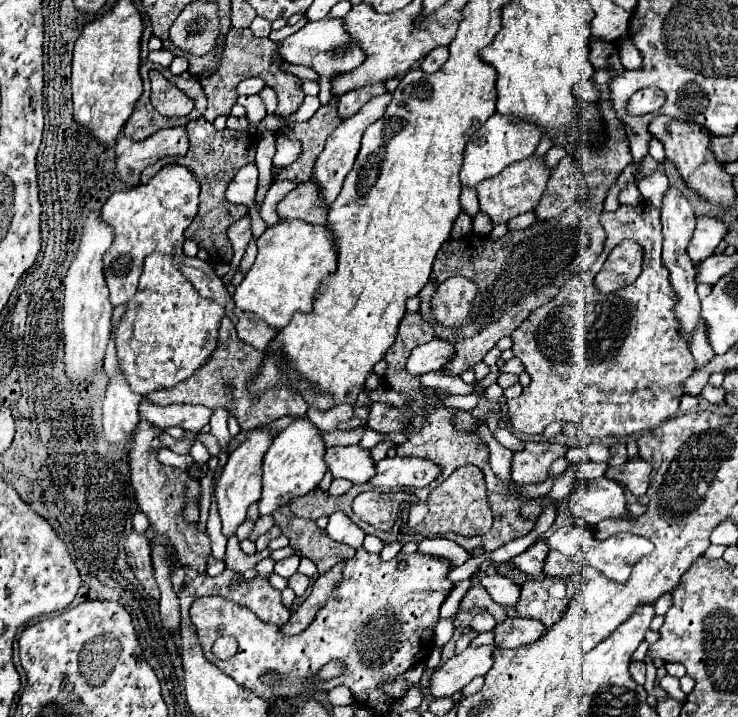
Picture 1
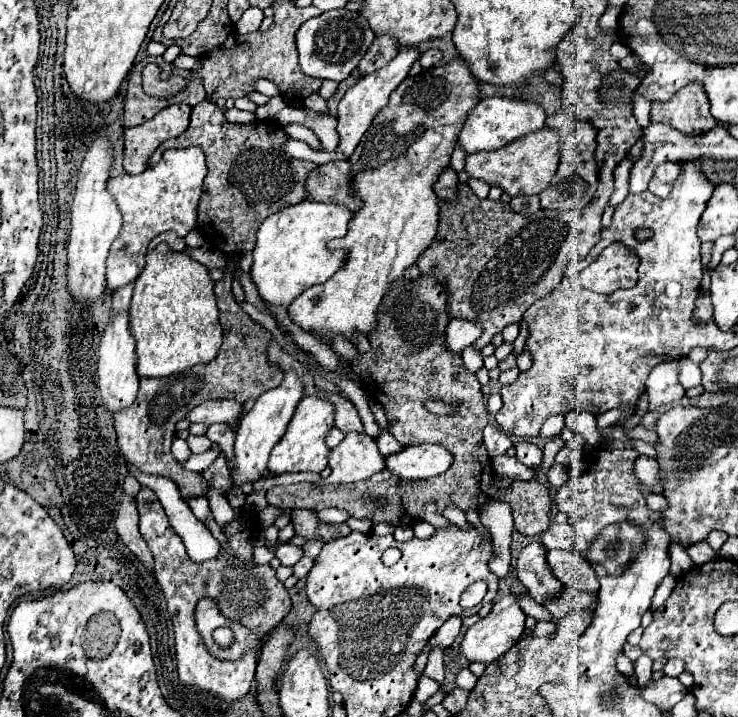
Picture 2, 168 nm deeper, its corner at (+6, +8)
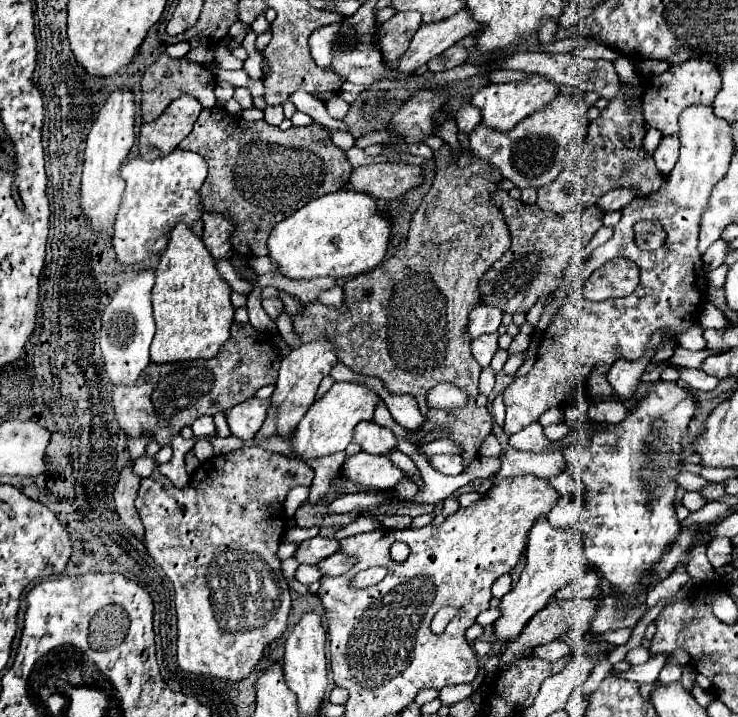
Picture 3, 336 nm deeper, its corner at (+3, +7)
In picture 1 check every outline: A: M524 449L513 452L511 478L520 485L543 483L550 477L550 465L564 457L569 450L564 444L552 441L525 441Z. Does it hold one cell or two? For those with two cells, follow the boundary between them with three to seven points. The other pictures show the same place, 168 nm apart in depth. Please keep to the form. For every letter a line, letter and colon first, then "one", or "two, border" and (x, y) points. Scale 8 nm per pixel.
A: one

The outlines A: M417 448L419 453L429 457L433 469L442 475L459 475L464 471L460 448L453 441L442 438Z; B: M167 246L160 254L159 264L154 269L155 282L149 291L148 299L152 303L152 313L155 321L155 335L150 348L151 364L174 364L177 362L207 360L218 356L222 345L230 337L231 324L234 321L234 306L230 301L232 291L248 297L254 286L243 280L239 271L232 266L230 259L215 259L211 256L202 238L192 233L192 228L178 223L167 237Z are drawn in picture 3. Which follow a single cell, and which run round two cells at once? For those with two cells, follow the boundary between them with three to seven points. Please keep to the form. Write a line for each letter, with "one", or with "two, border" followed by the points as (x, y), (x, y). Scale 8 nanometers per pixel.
A: two, border (459, 454), (435, 453), (429, 457)
B: two, border (216, 259), (214, 262), (215, 268), (232, 290)

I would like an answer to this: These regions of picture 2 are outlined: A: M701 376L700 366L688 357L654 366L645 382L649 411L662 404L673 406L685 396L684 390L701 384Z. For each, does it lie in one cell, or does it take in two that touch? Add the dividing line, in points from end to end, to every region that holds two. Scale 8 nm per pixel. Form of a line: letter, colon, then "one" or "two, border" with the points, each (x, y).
A: two, border (675, 361), (677, 379), (684, 389)

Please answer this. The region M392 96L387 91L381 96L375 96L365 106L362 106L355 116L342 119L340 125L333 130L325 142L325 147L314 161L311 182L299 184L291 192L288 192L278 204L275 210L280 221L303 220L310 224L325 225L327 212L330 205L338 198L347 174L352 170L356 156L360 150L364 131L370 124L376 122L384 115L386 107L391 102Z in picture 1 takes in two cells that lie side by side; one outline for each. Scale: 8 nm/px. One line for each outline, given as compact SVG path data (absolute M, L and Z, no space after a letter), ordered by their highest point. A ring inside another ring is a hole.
M388 91L381 96L375 96L365 106L362 106L355 116L342 119L336 130L333 130L328 135L322 153L314 161L313 175L311 176L311 181L318 186L319 204L321 204L321 207L330 209L330 205L338 198L338 193L341 192L344 180L350 170L352 170L360 150L364 131L368 129L370 124L373 124L373 122L376 122L384 115L384 111L391 99L392 96Z
M312 181L288 192L275 205L275 210L280 221L303 220L316 225L325 225L328 212L319 204L318 186Z

